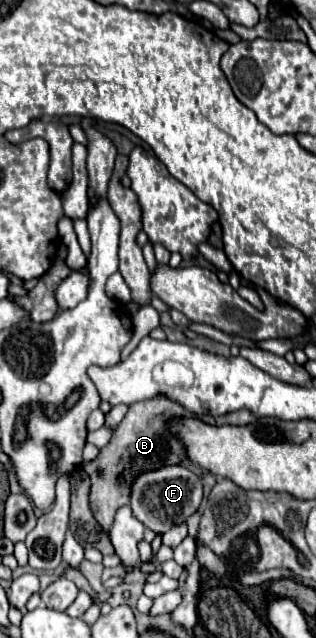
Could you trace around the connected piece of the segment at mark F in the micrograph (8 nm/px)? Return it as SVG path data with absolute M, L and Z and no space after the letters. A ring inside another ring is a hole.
M164 466L160 470L152 470L136 478L132 486L130 506L136 518L140 518L140 522L146 528L154 530L156 534L164 534L164 530L170 530L174 524L180 524L190 514L194 514L196 508L200 506L200 500L202 500L202 482L192 470L184 466Z

